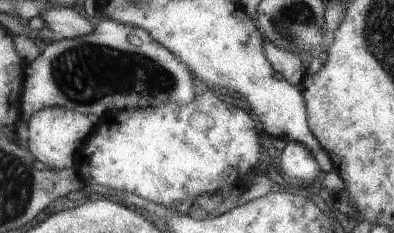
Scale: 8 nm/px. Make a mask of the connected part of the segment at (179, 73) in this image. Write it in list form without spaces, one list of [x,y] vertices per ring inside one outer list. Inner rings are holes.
[[[103,18],[93,33],[75,39],[56,38],[43,46],[42,54],[26,68],[23,98],[23,122],[46,107],[64,107],[72,112],[103,118],[118,111],[153,108],[166,105],[183,107],[196,97],[189,72],[162,45],[154,42],[143,30]]]

